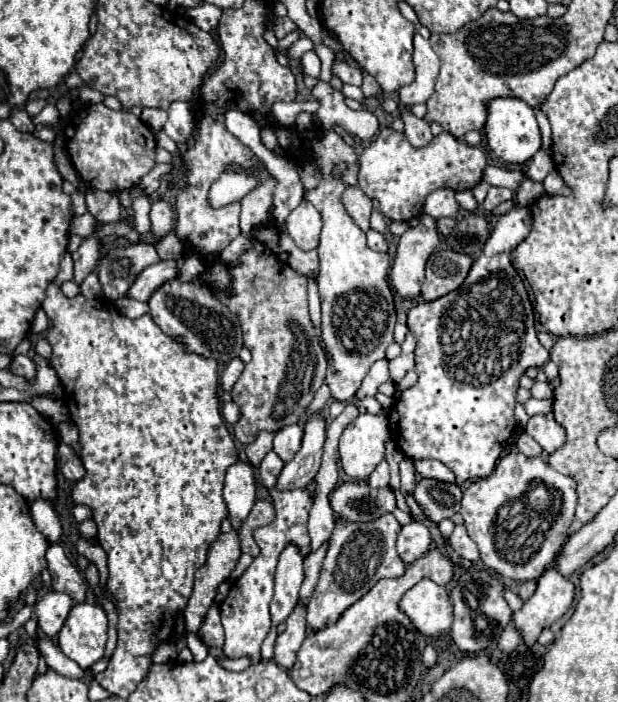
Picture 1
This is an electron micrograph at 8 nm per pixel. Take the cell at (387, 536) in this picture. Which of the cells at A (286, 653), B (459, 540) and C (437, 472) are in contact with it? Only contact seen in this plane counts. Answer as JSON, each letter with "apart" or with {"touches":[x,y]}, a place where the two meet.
{"A":{"touches":[305,617]},"B":"apart","C":"apart"}

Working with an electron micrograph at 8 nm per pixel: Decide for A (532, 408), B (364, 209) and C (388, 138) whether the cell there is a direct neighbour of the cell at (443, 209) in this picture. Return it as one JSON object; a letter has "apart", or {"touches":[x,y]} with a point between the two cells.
{"A":"apart","B":"apart","C":{"touches":[432,192]}}

